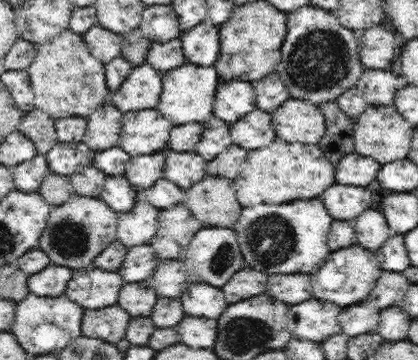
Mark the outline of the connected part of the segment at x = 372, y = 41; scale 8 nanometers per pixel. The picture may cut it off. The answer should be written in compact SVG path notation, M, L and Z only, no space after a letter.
M382 25L372 26L359 33L359 56L364 69L389 69L394 59L394 33L384 31Z

